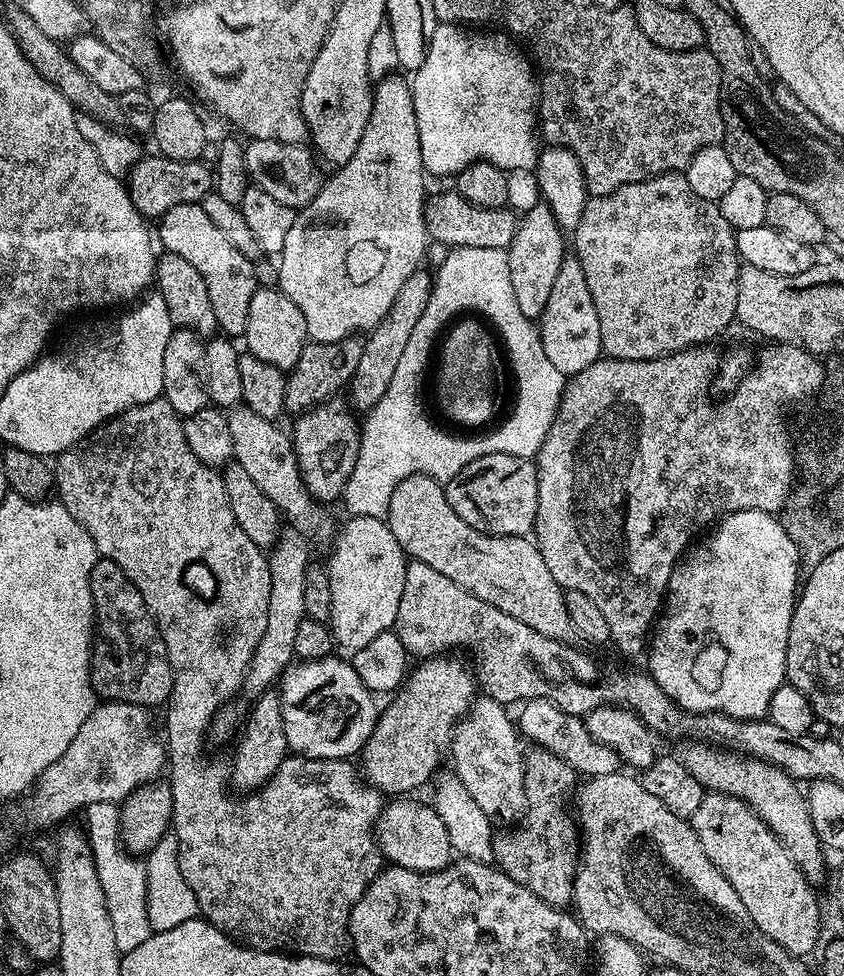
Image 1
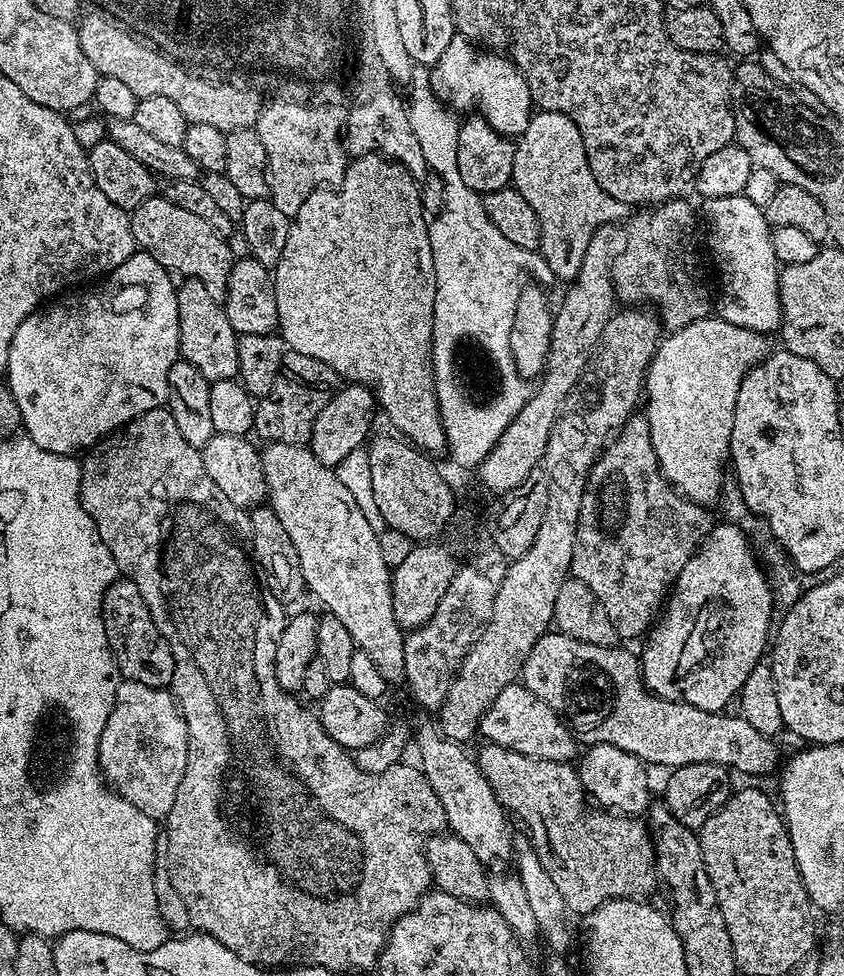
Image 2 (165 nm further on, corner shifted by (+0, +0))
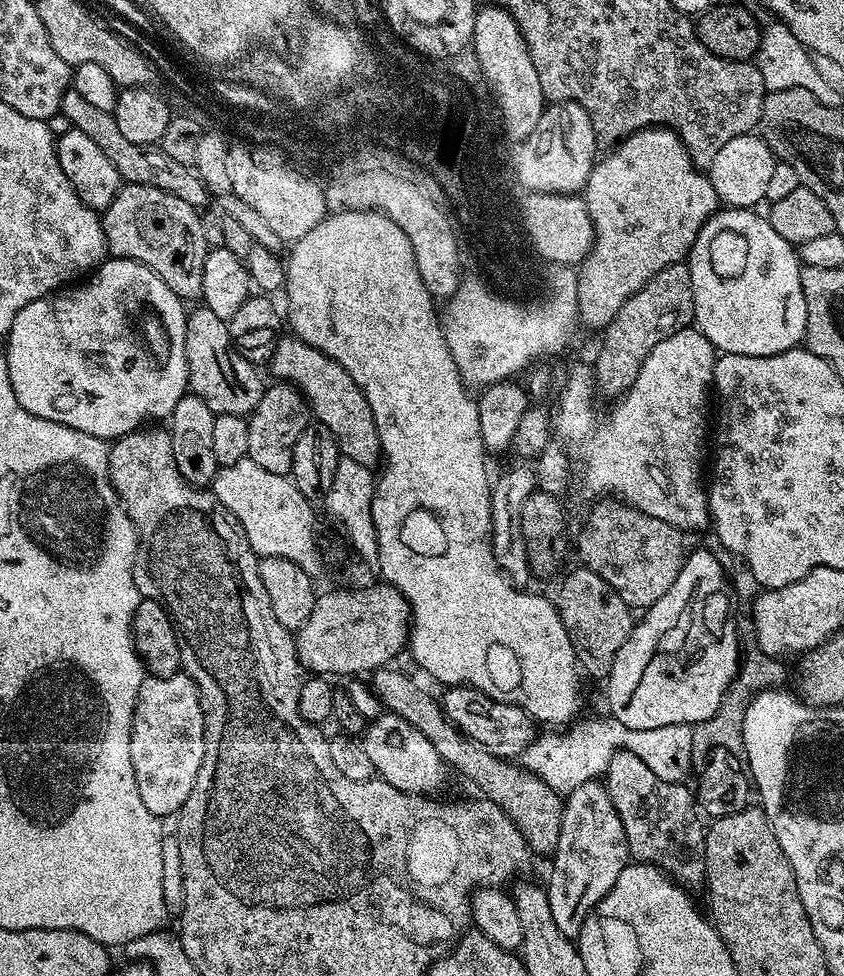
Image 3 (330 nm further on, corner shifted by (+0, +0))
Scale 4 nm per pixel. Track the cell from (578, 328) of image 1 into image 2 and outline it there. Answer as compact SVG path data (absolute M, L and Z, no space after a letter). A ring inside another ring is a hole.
M537 111L515 146L512 184L516 192L530 202L534 214L538 214L538 251L557 281L571 282L582 270L586 250L590 242L597 239L599 232L596 231L615 220L627 221L629 205L610 198L602 186L598 186L598 178L594 178L588 165L582 134L578 134L578 126L574 126L570 118L557 112Z

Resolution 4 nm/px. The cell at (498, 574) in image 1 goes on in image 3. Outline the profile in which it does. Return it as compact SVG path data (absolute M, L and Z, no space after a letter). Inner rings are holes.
M281 338L276 342L270 361L271 368L277 381L287 382L303 394L311 415L320 427L334 434L341 457L347 458L353 464L361 464L363 468L375 469L381 463L378 426L374 426L370 402L366 402L354 378L350 378L350 374L346 374L346 370L342 370L342 366L334 362L334 358L322 354L322 350L314 350L314 346L301 340Z

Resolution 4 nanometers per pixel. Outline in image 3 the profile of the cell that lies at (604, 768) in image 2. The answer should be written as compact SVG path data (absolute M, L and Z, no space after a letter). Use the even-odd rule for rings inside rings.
M588 780L569 793L562 810L562 830L552 860L552 873L546 887L550 910L558 930L569 938L579 937L586 918L606 898L610 886L618 882L618 874L630 862L626 830L614 802L610 802L607 783Z

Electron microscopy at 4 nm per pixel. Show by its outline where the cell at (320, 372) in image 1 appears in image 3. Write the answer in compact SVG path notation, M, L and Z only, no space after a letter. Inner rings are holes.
M287 382L269 383L247 422L250 430L247 459L262 466L262 470L270 470L270 474L288 476L292 471L294 446L298 446L298 438L302 438L310 423L310 409L303 394Z

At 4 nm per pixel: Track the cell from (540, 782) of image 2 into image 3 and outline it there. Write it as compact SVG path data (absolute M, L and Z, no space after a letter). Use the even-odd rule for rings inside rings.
M385 666L376 669L370 676L370 687L377 701L384 704L391 715L402 718L414 726L414 730L422 730L426 738L438 750L445 765L456 772L461 772L472 784L481 788L487 799L499 804L505 814L518 826L518 830L526 838L533 853L555 853L558 838L562 830L562 810L564 800L562 796L546 784L542 778L528 772L523 766L509 762L507 759L487 752L480 744L475 744L469 736L455 728L444 717L443 707L432 701L432 696L424 688L419 688L404 672L399 672L396 666Z

